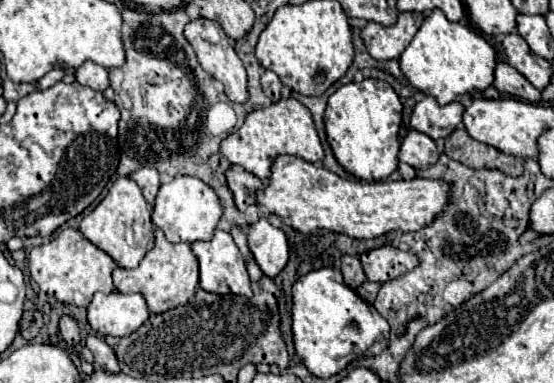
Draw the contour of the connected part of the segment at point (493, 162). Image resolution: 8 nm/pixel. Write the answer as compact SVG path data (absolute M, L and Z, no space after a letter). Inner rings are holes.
M455 130L451 136L445 138L445 150L449 158L461 162L469 168L495 168L509 176L521 176L523 174L523 160L515 156L507 156L493 146L487 146L483 142L473 140L465 130Z

